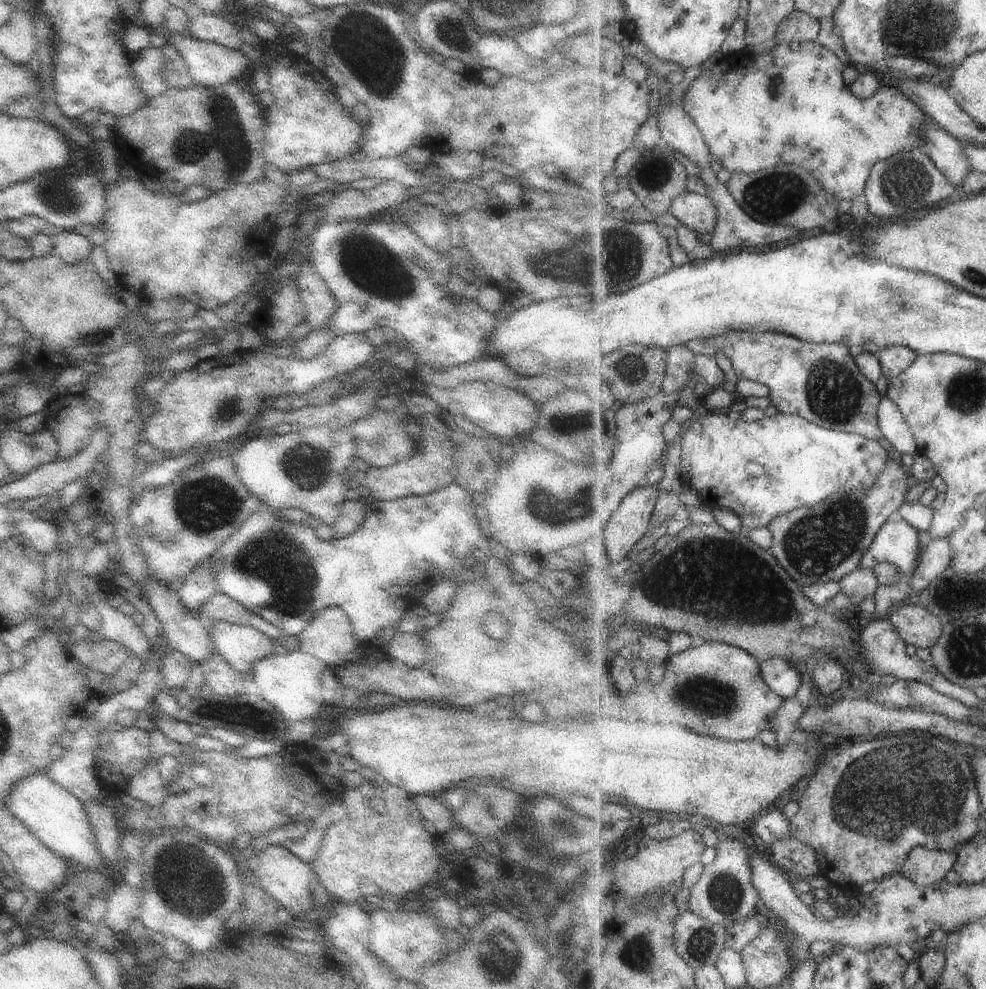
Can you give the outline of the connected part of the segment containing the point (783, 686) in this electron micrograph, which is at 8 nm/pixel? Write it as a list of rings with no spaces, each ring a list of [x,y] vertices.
[[[770,658],[761,661],[764,678],[778,694],[784,698],[796,696],[802,686],[803,668],[786,658]]]

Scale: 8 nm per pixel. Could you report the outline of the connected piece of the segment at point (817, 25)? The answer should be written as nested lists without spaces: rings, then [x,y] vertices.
[[[796,10],[780,24],[777,40],[788,43],[814,41],[820,36],[820,32],[822,32],[822,24],[818,18],[802,10]]]

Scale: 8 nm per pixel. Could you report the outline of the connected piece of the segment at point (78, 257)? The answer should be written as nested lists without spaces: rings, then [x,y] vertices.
[[[56,227],[53,240],[53,254],[60,256],[66,264],[72,265],[90,258],[90,252],[92,252],[92,246],[94,246],[88,237],[59,227]]]

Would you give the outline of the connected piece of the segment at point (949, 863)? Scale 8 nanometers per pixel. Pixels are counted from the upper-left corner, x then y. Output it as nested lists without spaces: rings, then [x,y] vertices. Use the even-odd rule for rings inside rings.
[[[920,845],[912,850],[901,873],[920,886],[934,886],[945,880],[956,868],[958,860],[956,849],[932,850]]]

